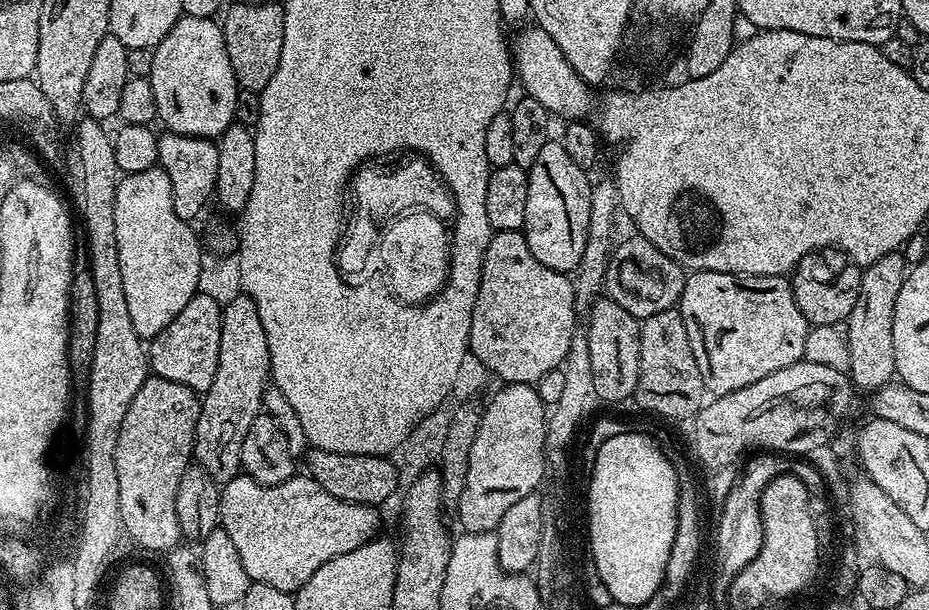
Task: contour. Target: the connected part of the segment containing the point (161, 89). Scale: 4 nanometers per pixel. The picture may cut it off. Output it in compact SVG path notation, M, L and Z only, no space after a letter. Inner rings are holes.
M181 15L180 21L162 38L162 42L152 49L154 54L154 66L150 77L154 86L154 99L158 102L158 120L163 127L169 132L186 134L187 136L207 136L209 138L218 138L236 119L235 100L238 91L238 85L234 78L234 66L230 66L230 54L226 54L226 42L224 41L223 27L213 17L194 18L193 16Z

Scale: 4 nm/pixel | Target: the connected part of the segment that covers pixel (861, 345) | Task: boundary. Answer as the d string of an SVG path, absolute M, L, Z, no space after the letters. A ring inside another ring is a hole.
M891 252L878 262L867 265L861 271L862 286L854 310L850 310L848 319L848 341L850 342L850 379L857 389L868 394L889 383L896 376L894 362L894 302L898 302L898 293L902 282L908 276L910 266L900 252Z

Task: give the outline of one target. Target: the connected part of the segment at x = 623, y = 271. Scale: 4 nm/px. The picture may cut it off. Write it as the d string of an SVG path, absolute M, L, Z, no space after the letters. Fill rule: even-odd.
M632 234L629 240L622 240L615 245L608 262L607 295L637 318L653 316L667 308L676 308L684 289L685 269L674 262L674 258L662 254L654 242L639 234Z

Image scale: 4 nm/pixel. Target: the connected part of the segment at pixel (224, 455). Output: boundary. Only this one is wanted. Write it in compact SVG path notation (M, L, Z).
M241 294L230 303L223 305L220 318L220 349L218 350L218 370L214 382L203 397L200 417L196 427L196 446L194 460L204 473L217 482L233 480L241 471L242 441L254 418L261 415L264 390L270 384L270 348L266 346L266 334L262 330L262 318L258 318L258 306L249 296Z

